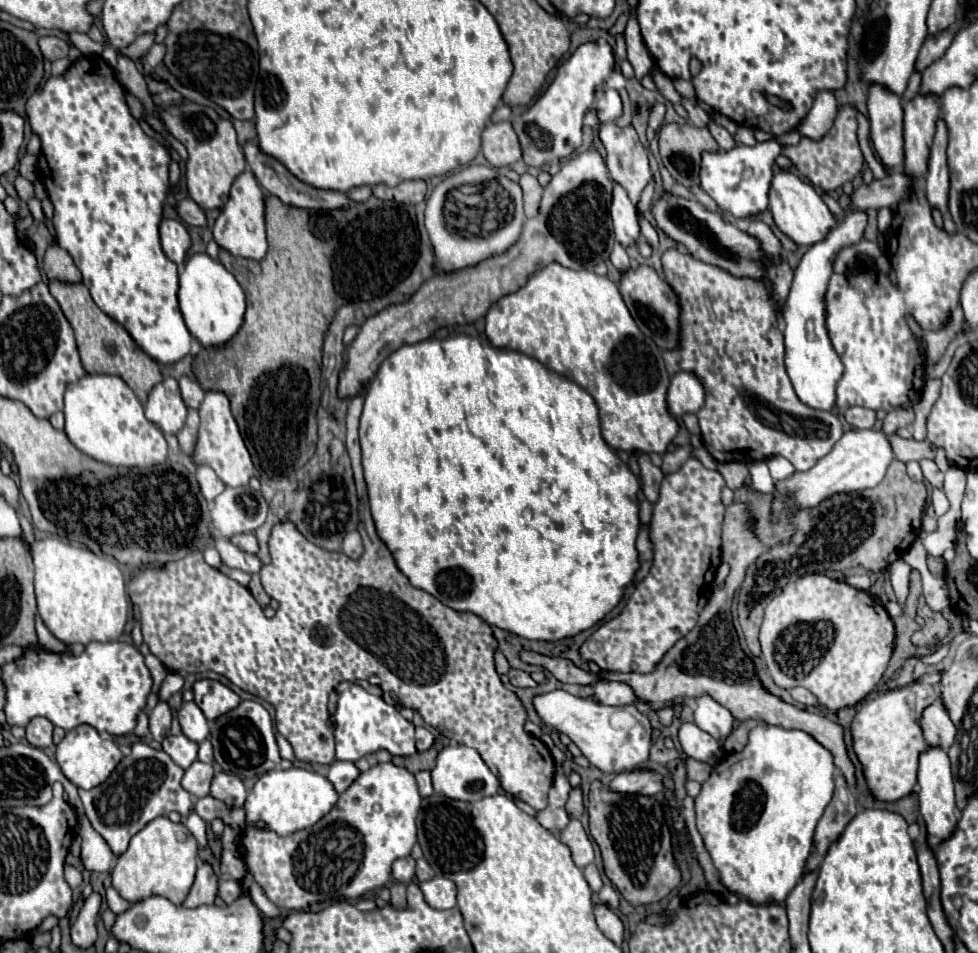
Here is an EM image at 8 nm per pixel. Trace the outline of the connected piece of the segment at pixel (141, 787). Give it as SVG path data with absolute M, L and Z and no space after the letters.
M138 741L132 745L132 753L124 757L116 771L98 787L86 791L78 789L78 795L84 803L86 815L92 827L106 839L114 855L126 851L130 839L152 819L178 811L186 817L192 809L192 795L182 789L180 779L184 769L178 767L164 751L152 749L150 745Z

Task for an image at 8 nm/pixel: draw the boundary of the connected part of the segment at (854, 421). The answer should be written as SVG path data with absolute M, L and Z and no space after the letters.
M850 407L844 411L844 419L856 429L870 429L876 423L876 413L864 407Z

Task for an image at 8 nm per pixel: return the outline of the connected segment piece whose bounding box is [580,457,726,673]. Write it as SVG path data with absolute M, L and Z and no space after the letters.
M690 457L676 473L664 475L660 485L660 497L654 503L650 521L650 541L654 545L654 563L650 573L636 585L628 597L624 609L602 623L580 647L580 657L588 663L596 663L606 673L650 673L660 665L666 651L682 639L700 615L700 599L710 599L716 567L720 565L720 543L722 543L722 521L726 505L720 499L724 479L718 471L706 469L696 457Z

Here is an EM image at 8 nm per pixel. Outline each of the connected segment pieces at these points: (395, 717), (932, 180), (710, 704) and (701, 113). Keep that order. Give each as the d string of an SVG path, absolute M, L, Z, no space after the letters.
M340 683L336 687L340 691L336 715L330 723L336 723L334 737L336 737L336 759L342 761L358 761L366 753L374 753L378 749L386 749L392 755L414 755L414 725L406 721L398 709L388 705L382 697L368 693L360 685L354 683Z
M940 117L936 123L936 137L930 151L928 161L928 175L924 179L924 191L926 199L932 207L938 207L940 211L946 211L948 207L948 165L946 165L946 143L948 143L948 129L944 127L944 119Z
M700 695L700 697L696 697L694 723L702 731L710 733L714 739L724 739L730 735L730 731L734 727L734 717L726 707L722 707L710 695Z
M682 99L682 107L688 111L688 115L690 115L690 123L692 125L696 125L696 127L706 127L708 125L708 121L710 121L710 115L708 115L708 111L706 109L702 109L698 103L696 103L696 99Z

